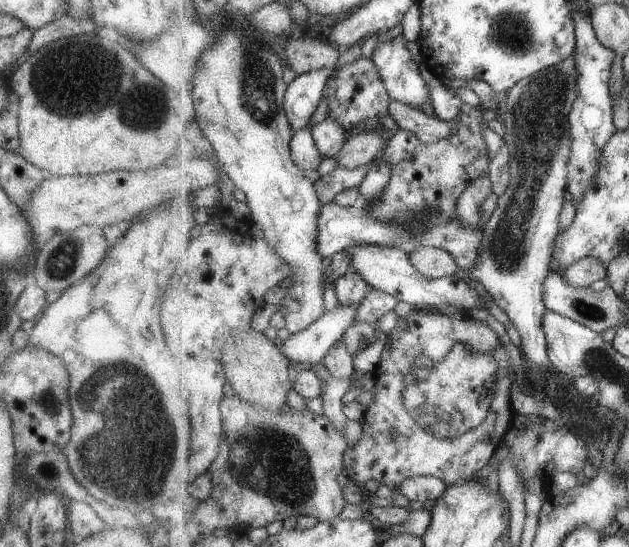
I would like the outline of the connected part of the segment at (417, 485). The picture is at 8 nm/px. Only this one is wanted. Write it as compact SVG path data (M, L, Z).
M408 477L395 493L401 493L408 500L421 501L429 505L441 499L447 487L448 485L437 477Z

